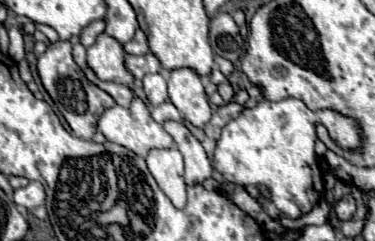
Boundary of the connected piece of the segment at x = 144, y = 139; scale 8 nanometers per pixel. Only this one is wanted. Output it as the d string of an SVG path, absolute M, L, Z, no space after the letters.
M134 97L130 107L114 105L98 119L98 131L112 143L118 143L140 157L146 157L150 149L170 149L172 137L150 117L150 111L142 99Z

